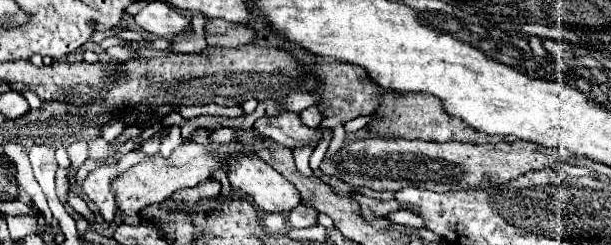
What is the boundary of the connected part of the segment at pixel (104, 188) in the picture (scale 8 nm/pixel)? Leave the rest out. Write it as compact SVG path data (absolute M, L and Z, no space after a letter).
M135 148L135 150L127 152L125 156L121 156L115 164L101 164L101 166L97 166L83 180L85 194L99 206L101 216L103 216L105 222L113 222L115 216L119 214L117 202L115 202L115 192L111 190L111 182L115 178L119 178L131 166L143 162L145 158L147 158L147 154L143 150L139 150L139 148Z

